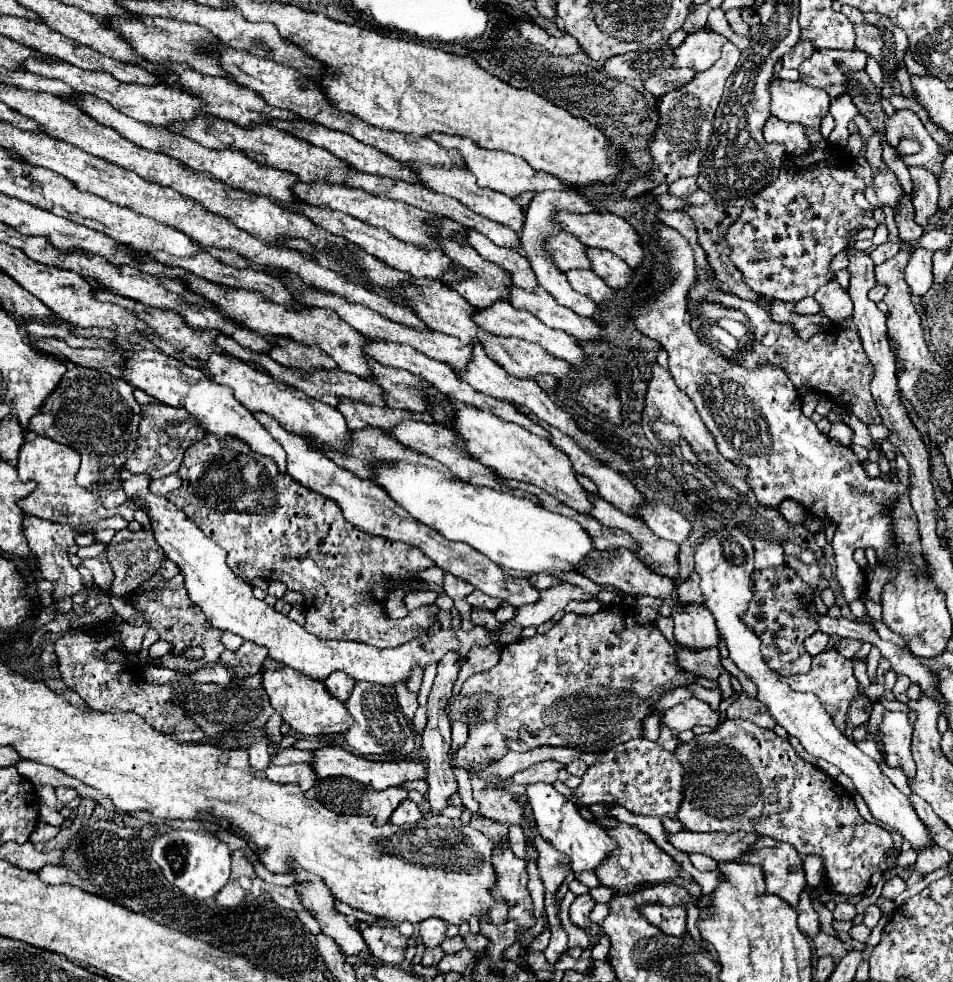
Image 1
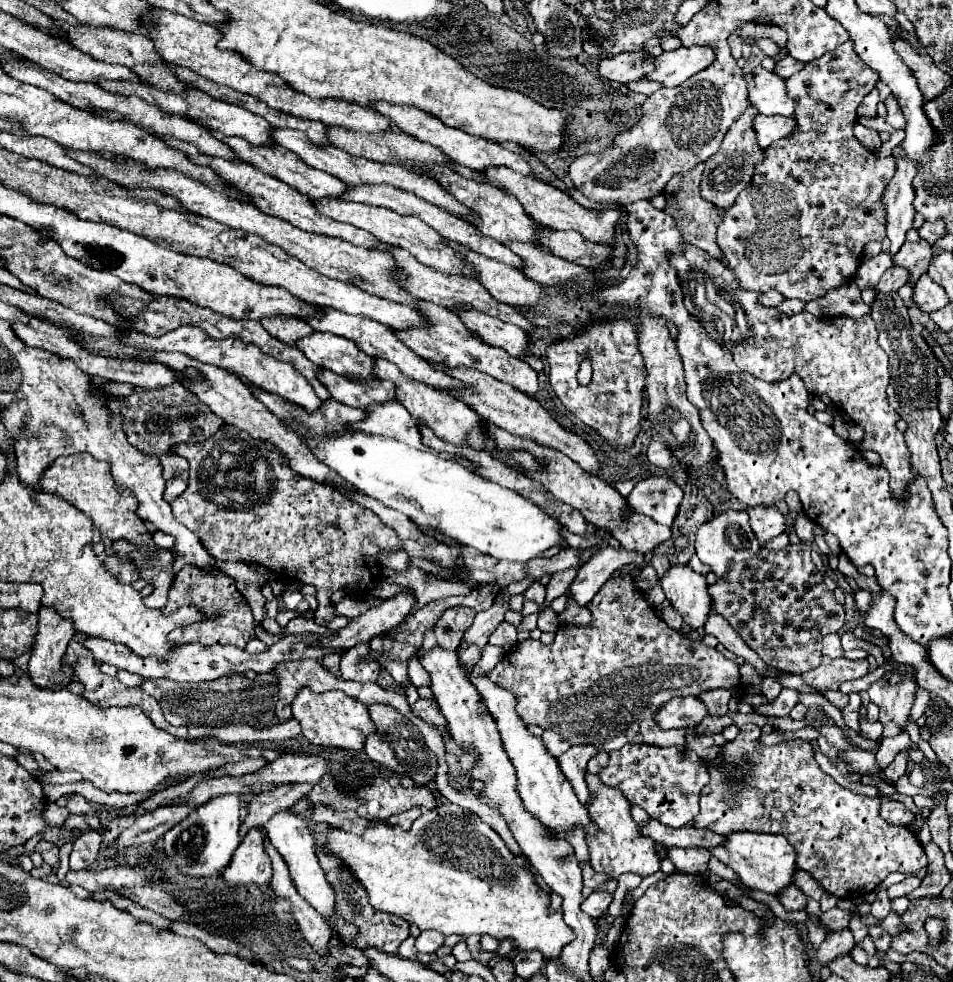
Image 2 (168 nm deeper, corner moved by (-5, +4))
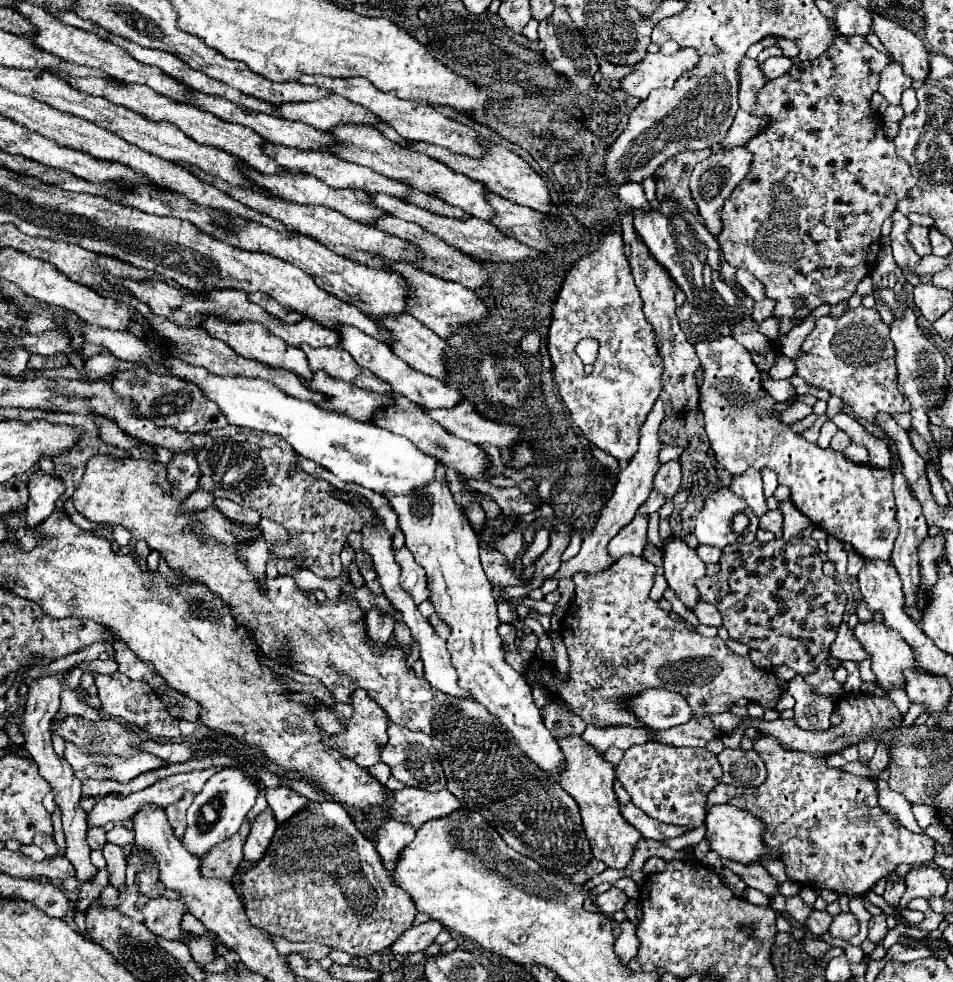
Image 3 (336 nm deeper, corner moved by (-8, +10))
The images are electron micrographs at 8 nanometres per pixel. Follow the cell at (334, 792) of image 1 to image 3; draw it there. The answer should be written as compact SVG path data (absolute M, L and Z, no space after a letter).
M403 787L393 793L393 803L389 807L389 817L411 823L415 829L423 825L423 821L443 817L461 807L461 801L447 789L439 793L431 793L417 787Z

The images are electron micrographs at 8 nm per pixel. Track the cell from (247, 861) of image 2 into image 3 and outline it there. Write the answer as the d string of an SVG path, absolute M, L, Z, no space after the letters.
M267 809L259 817L255 817L255 821L251 825L251 833L249 833L245 847L243 847L245 861L251 861L251 863L261 861L261 857L267 853L267 849L271 845L275 829L277 829L277 823L273 819L271 809Z

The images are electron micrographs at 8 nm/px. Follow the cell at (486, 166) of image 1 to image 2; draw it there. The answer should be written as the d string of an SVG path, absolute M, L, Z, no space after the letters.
M376 103L376 107L372 107L376 113L384 115L386 119L392 119L392 123L404 131L406 135L412 135L424 143L430 143L432 147L440 147L440 151L444 151L444 155L448 155L448 159L472 169L472 171L484 171L486 167L496 167L496 165L506 165L514 171L520 171L522 175L532 175L532 169L530 165L522 159L522 155L498 145L498 143L492 143L492 141L486 141L486 139L476 139L474 135L468 135L464 131L456 131L454 127L444 127L444 123L440 123L440 119L436 119L434 115L428 115L424 111L418 111L416 107L400 107L400 105L394 105L394 103Z

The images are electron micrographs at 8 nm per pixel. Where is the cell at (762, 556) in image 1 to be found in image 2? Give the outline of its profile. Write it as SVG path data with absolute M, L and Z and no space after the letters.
M756 505L748 507L746 513L750 517L750 527L762 545L784 531L784 515L776 507Z

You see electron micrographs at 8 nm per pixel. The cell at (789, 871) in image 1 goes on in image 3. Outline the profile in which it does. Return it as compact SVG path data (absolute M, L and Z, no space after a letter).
M715 805L715 809L711 809L707 813L705 825L707 825L705 837L709 839L711 849L717 851L719 857L723 857L723 859L749 865L749 863L761 863L761 859L765 859L765 857L769 857L769 859L777 859L779 857L779 849L771 849L763 841L763 837L767 833L763 821L759 821L757 817L753 817L747 811L735 809L731 805Z

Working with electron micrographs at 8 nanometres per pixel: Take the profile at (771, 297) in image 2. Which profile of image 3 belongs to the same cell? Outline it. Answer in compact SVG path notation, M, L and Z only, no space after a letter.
M745 269L737 271L737 281L741 283L741 287L749 293L749 297L753 297L755 301L763 301L765 299L765 289L763 283L759 279L755 279L751 273L747 273Z

